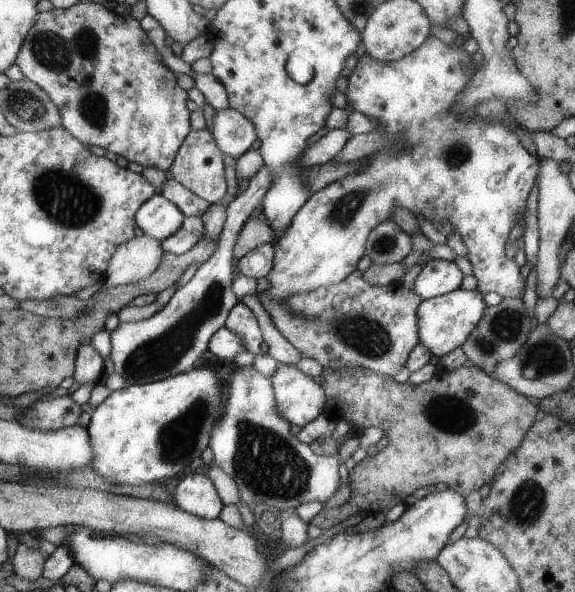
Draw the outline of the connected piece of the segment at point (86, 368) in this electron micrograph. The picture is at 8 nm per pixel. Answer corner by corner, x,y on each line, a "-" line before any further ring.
91,342
79,344
76,359
74,360
74,372
71,377
79,384
88,383
92,387
97,385
103,375
103,364
99,353
91,346

